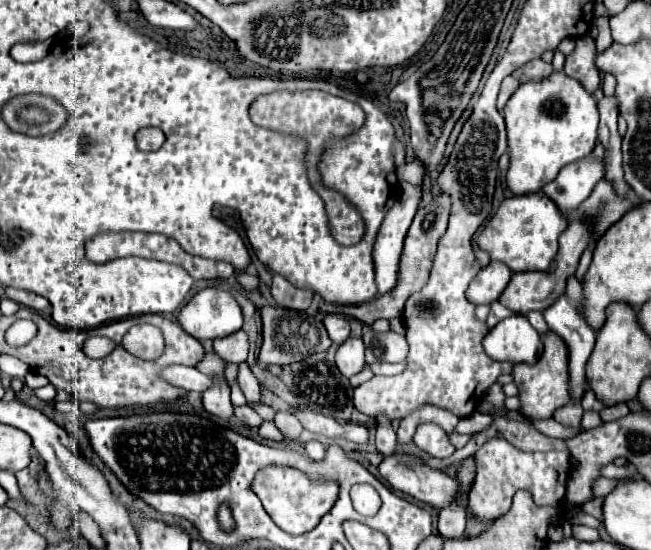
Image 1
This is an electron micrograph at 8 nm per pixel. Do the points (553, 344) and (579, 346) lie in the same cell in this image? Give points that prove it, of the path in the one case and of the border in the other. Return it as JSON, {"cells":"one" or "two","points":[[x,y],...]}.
{"cells":"two","points":[[549,329],[552,332],[558,333],[558,336],[566,342],[566,346],[569,346],[568,370],[573,401]]}

